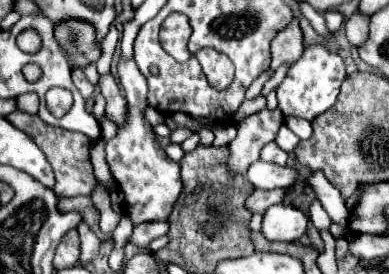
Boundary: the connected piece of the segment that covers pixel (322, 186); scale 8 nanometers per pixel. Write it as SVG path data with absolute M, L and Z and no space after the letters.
M320 171L310 173L308 183L310 183L310 187L314 189L314 193L316 193L318 201L322 203L322 207L326 209L328 217L332 219L332 223L340 225L342 231L344 231L344 237L350 241L350 239L354 237L354 233L348 229L350 211L348 211L346 205L344 205L344 195L342 195Z

